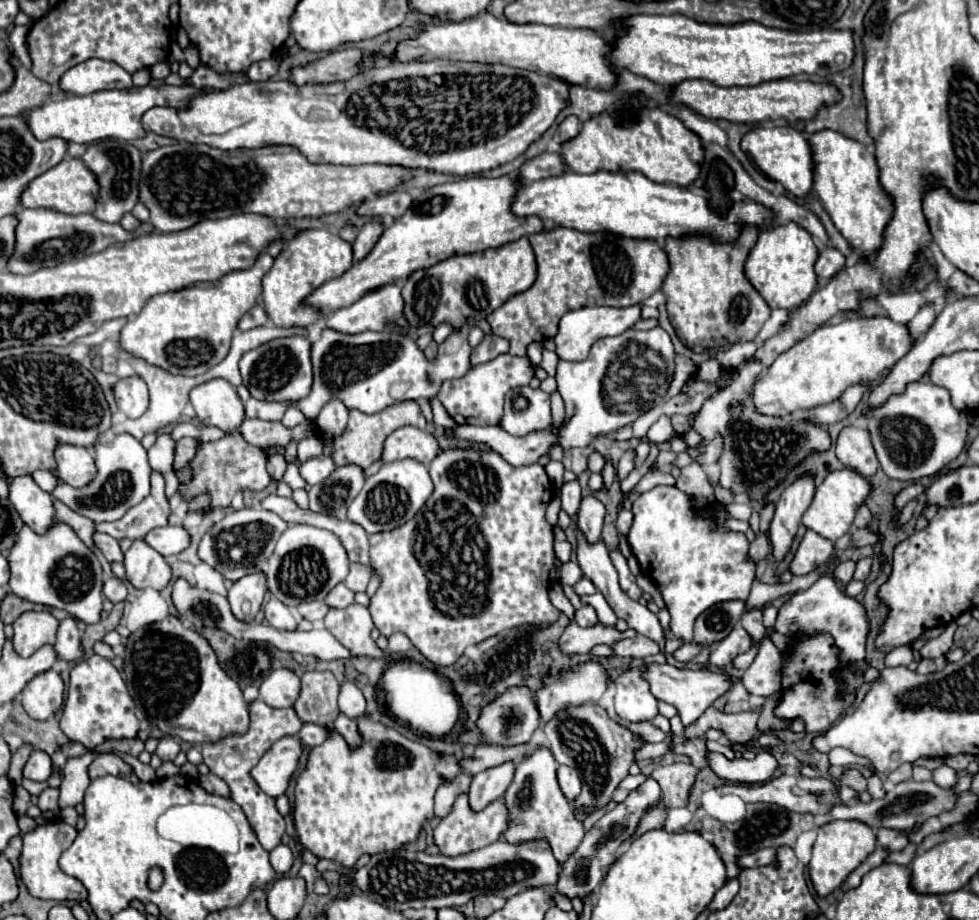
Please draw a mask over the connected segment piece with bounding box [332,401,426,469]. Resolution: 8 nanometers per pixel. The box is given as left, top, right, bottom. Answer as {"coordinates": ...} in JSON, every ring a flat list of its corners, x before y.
{"coordinates":[[404,401,400,405,392,405,392,407,384,409,382,413,376,413,376,415,366,415,366,413,360,413,360,411,352,409,346,431,332,445,334,447,334,451,332,451,334,463,338,467,340,465,360,465,362,469,370,467,382,455,382,443,384,443,384,439,392,431,396,431,396,429,400,429,404,425,414,425,418,429,426,429,426,419,424,419,424,415,422,415,422,411,420,411,420,407,418,407,416,401]]}

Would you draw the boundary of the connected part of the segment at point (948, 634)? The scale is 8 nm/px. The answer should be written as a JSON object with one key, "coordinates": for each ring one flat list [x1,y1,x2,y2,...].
{"coordinates":[[952,622,948,624,948,626,945,626,944,633,942,633,940,637,930,639,930,641,920,649,922,657,942,657,942,655,946,655,953,645,953,637,956,629,956,622]]}

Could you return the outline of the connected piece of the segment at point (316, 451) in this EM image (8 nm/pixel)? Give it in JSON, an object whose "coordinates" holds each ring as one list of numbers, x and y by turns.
{"coordinates":[[308,437,298,443,298,461,308,461,308,457,322,455,322,441,318,437]]}

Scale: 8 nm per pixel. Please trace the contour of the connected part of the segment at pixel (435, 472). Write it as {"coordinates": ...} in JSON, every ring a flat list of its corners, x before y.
{"coordinates":[[448,449,436,455,436,459,430,463,430,477,434,483,434,493,430,495,430,499,426,501,426,505,420,509,420,513,406,521,404,525,386,531,386,533,374,533,370,537,370,561,372,567,378,571,382,585,376,591,376,595,372,597,370,603,370,615,372,621,376,625,376,629,384,635,390,637,392,633,404,633,412,645,436,667,448,667,454,665,466,647,476,645,486,641,492,635,498,635,506,629,514,629,526,623,542,623,542,621,556,621,560,611,550,603,548,599,548,587,550,587,550,571,554,567,554,549,552,549,552,541,554,541,554,533,550,523,544,519,546,507,554,497,554,485,550,483,550,479,544,473,544,467,534,463,534,465,526,465,526,467,512,467,508,465,498,453,494,451,484,451,482,455,478,451,462,451,462,449]]}

